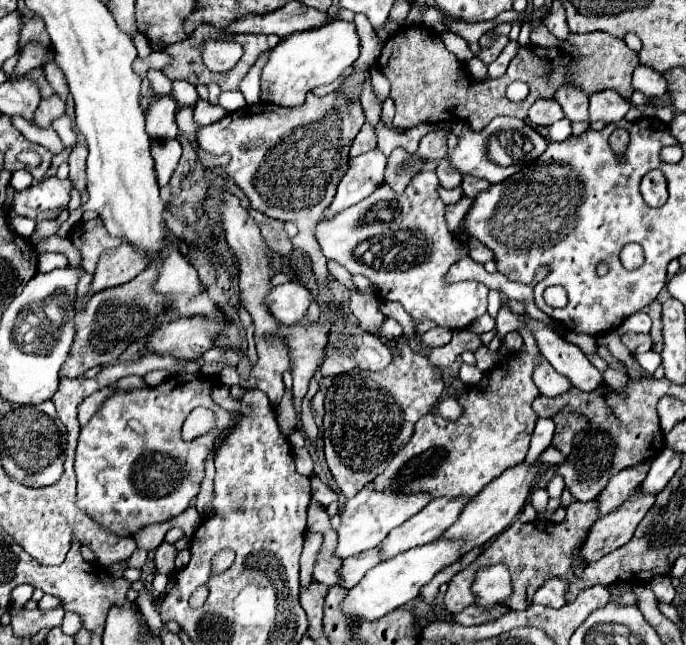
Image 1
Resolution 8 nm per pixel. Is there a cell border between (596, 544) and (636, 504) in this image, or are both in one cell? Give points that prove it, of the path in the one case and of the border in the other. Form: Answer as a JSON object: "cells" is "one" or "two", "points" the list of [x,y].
{"cells":"one","points":[[596,542]]}

